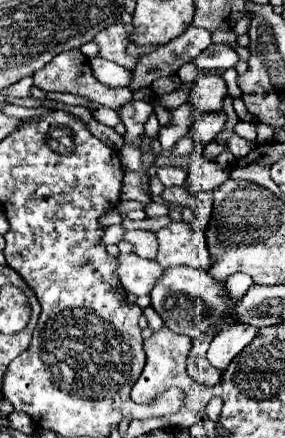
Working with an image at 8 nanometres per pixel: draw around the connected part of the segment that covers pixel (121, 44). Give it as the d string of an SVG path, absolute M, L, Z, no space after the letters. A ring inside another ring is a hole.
M120 23L116 25L108 25L104 31L100 31L94 41L100 45L100 57L114 61L126 69L134 69L138 57L130 57L126 53L126 45L130 41L128 33L124 31L124 27Z

